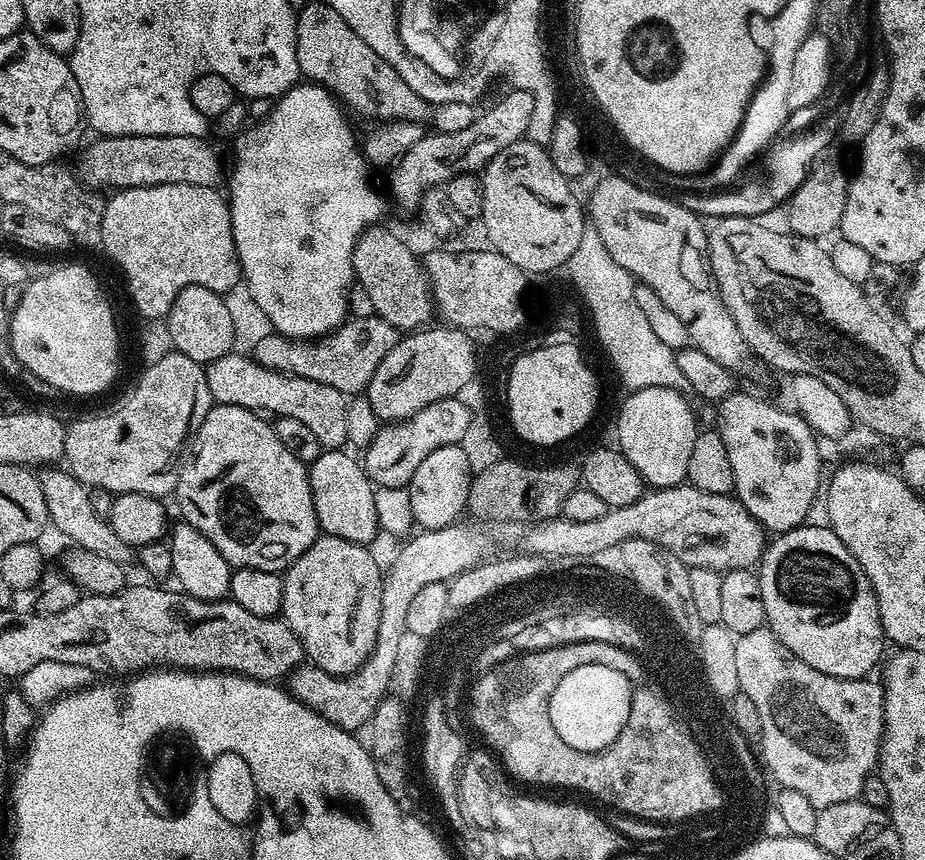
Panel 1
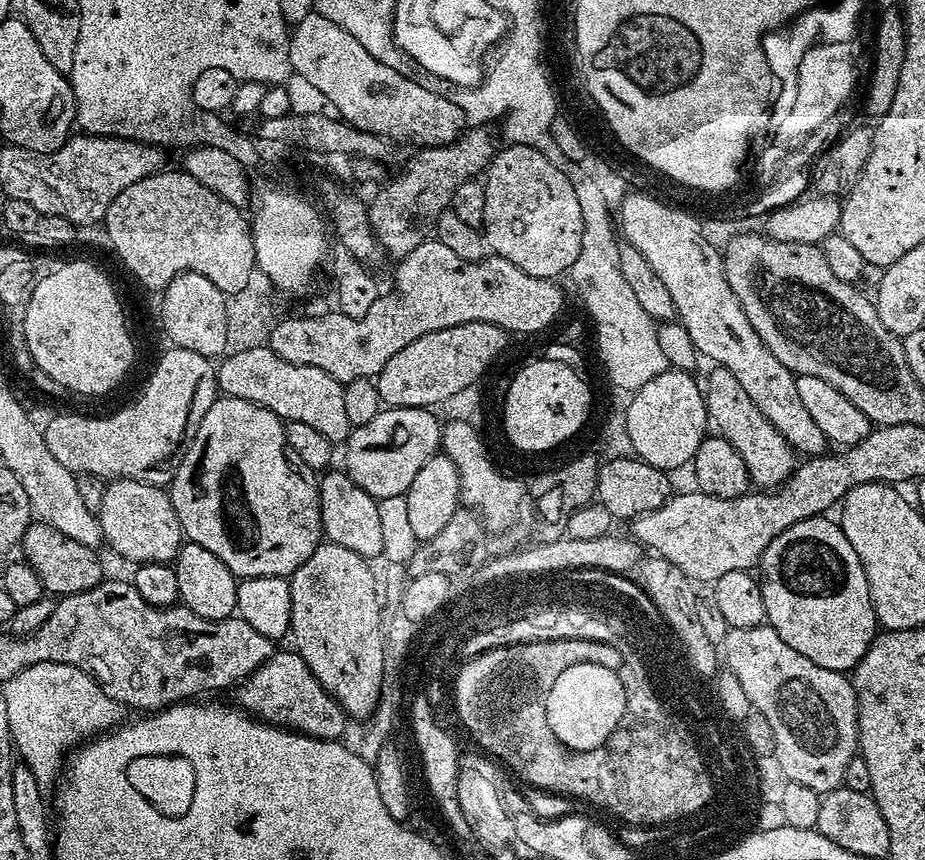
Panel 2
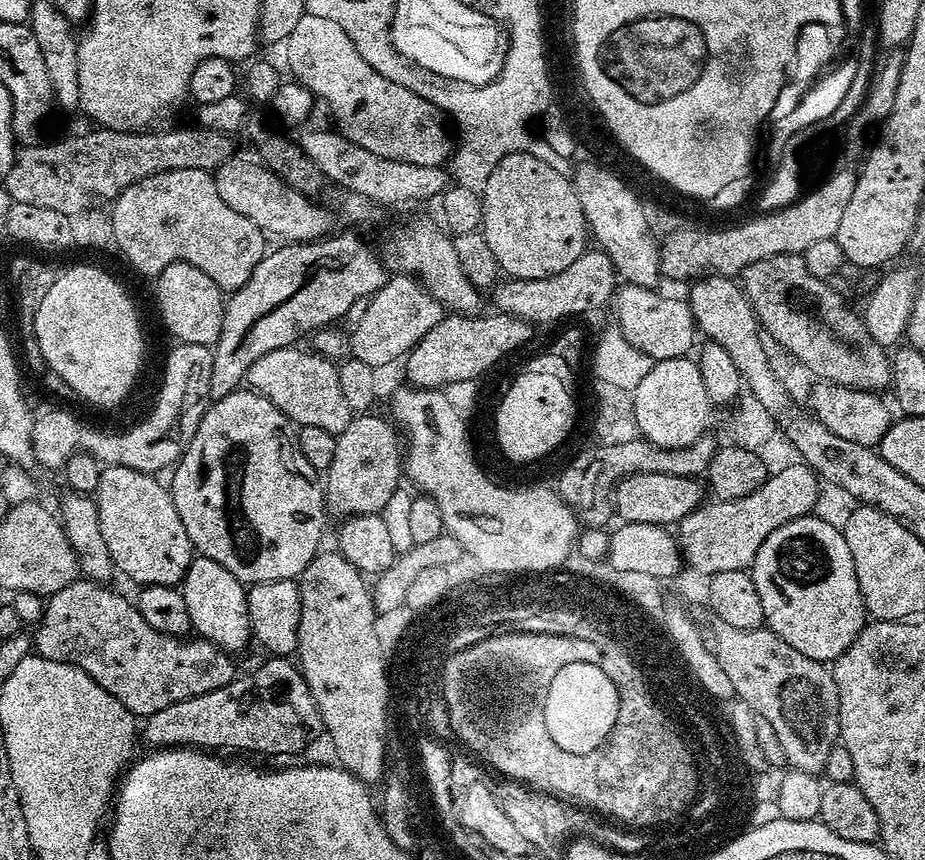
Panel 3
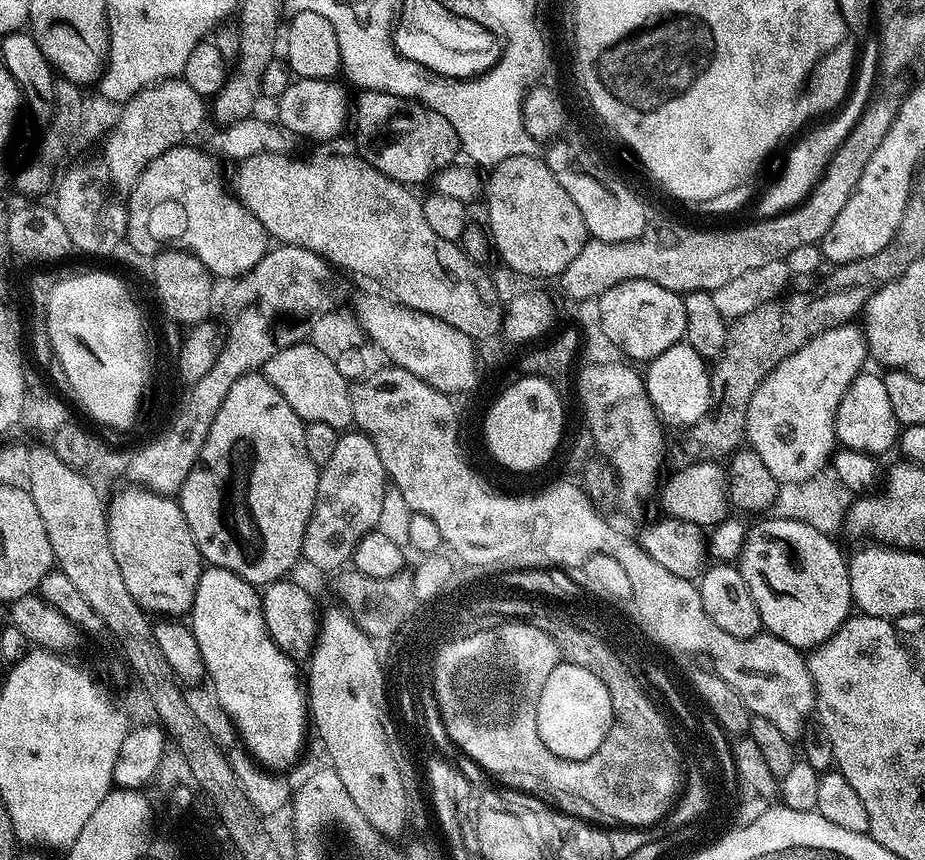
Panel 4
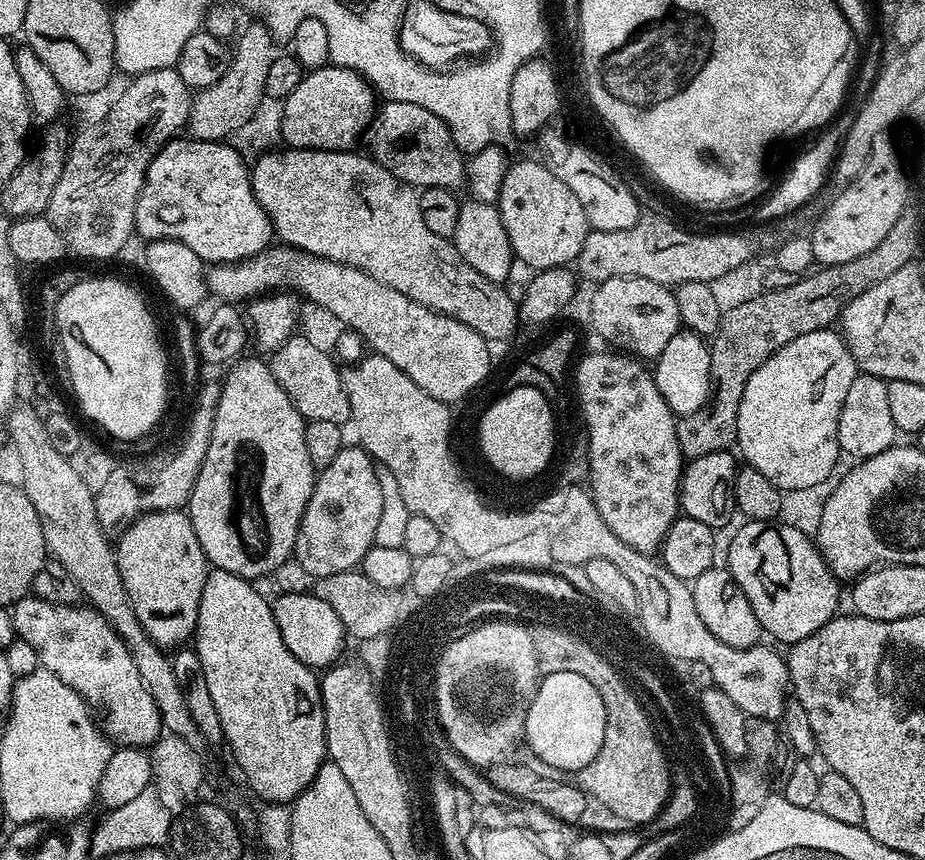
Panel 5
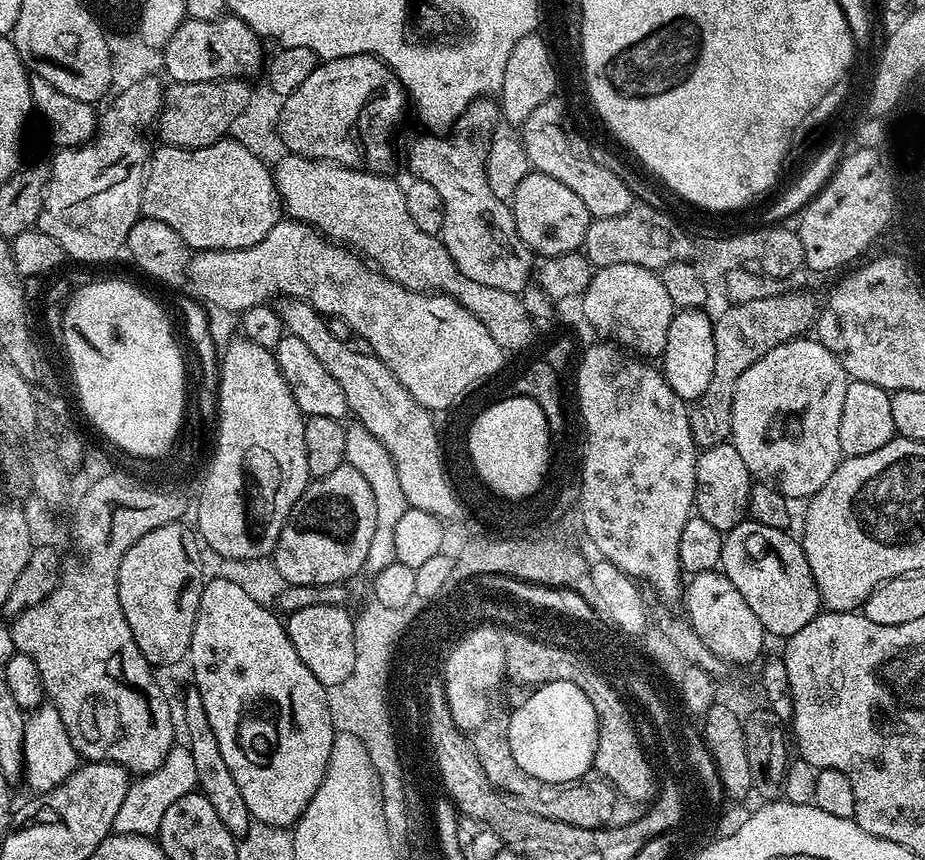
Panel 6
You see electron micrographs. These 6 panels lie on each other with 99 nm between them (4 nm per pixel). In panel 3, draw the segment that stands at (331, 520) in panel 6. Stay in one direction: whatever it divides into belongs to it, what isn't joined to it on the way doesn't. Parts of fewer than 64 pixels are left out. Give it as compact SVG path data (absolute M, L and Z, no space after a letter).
M353 415L350 426L336 437L334 462L326 473L326 504L339 518L383 513L390 494L402 484L402 436L391 419Z

